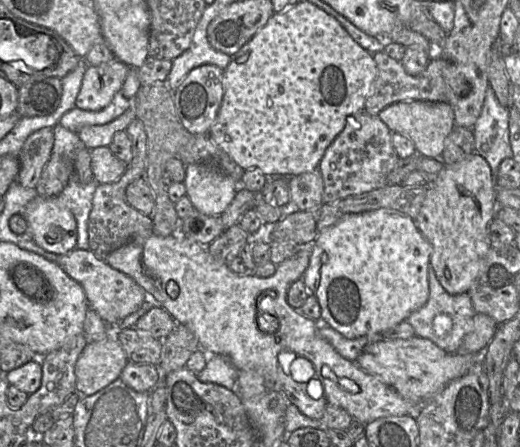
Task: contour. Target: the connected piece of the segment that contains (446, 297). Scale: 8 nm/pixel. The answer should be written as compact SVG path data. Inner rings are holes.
M428 265L429 298L425 305L414 311L407 322L412 325L415 336L431 340L446 353L456 353L462 341L473 330L473 321L476 311L468 293L450 295L440 284L434 268Z

